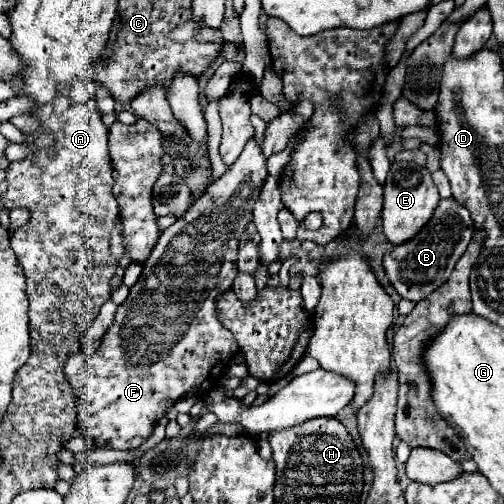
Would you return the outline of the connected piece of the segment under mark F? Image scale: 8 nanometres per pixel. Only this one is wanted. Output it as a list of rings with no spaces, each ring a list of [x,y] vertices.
[[[253,138],[245,150],[241,152],[239,160],[219,178],[215,180],[215,184],[211,184],[211,188],[199,196],[195,200],[195,204],[181,216],[177,218],[177,222],[173,226],[169,226],[167,230],[161,232],[161,238],[159,242],[155,244],[151,256],[147,258],[147,262],[143,264],[143,272],[139,276],[139,280],[135,282],[135,286],[129,290],[129,296],[127,300],[117,308],[117,314],[115,314],[115,322],[111,324],[111,328],[107,330],[107,334],[103,336],[103,342],[101,346],[95,350],[95,354],[91,354],[85,362],[85,366],[79,370],[79,380],[81,380],[81,386],[75,390],[75,396],[77,396],[77,420],[79,420],[79,428],[83,432],[85,438],[93,440],[99,448],[115,448],[115,450],[135,450],[139,448],[145,440],[149,440],[149,436],[153,434],[153,428],[157,424],[159,418],[165,416],[167,408],[171,408],[185,392],[207,392],[211,386],[213,386],[213,376],[217,380],[217,376],[223,376],[229,362],[233,360],[233,356],[237,354],[239,346],[237,346],[237,340],[235,336],[223,328],[223,324],[219,322],[219,316],[217,316],[217,302],[219,302],[219,296],[223,296],[223,292],[231,290],[233,288],[233,282],[237,278],[237,252],[239,252],[239,244],[241,244],[241,238],[243,238],[243,232],[247,228],[247,224],[251,222],[251,212],[253,212],[253,206],[255,206],[255,200],[259,198],[259,192],[267,180],[269,172],[267,172],[267,158],[261,150],[261,146],[257,144],[257,140]]]

